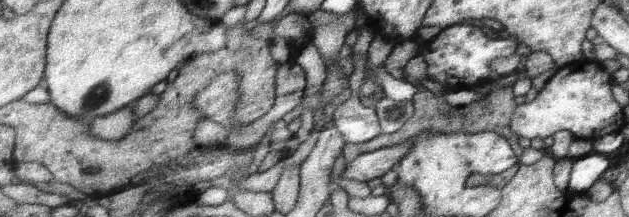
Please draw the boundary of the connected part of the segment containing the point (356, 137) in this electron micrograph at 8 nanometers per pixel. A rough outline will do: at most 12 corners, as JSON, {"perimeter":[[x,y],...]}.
{"perimeter":[[362,90],[332,114],[348,144],[382,134],[378,110],[364,106]]}

